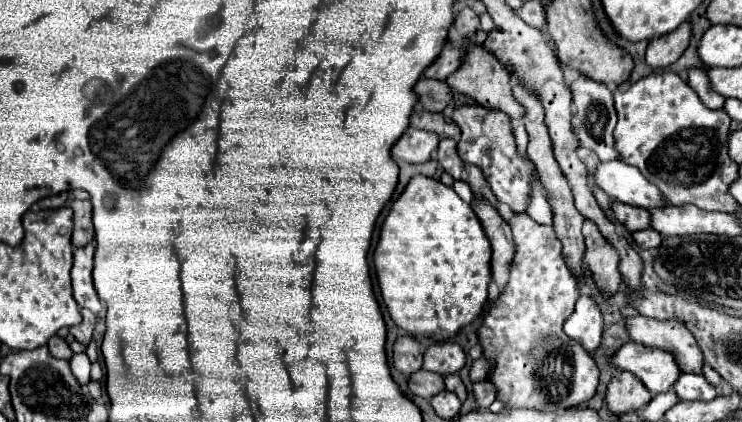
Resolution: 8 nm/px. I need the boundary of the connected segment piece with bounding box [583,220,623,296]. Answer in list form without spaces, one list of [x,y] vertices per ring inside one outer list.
[[[585,220],[583,224],[583,236],[585,236],[585,264],[589,266],[597,286],[603,294],[615,294],[621,288],[621,274],[619,274],[619,254],[613,250],[613,246],[605,240],[605,236],[599,232],[595,222]]]

